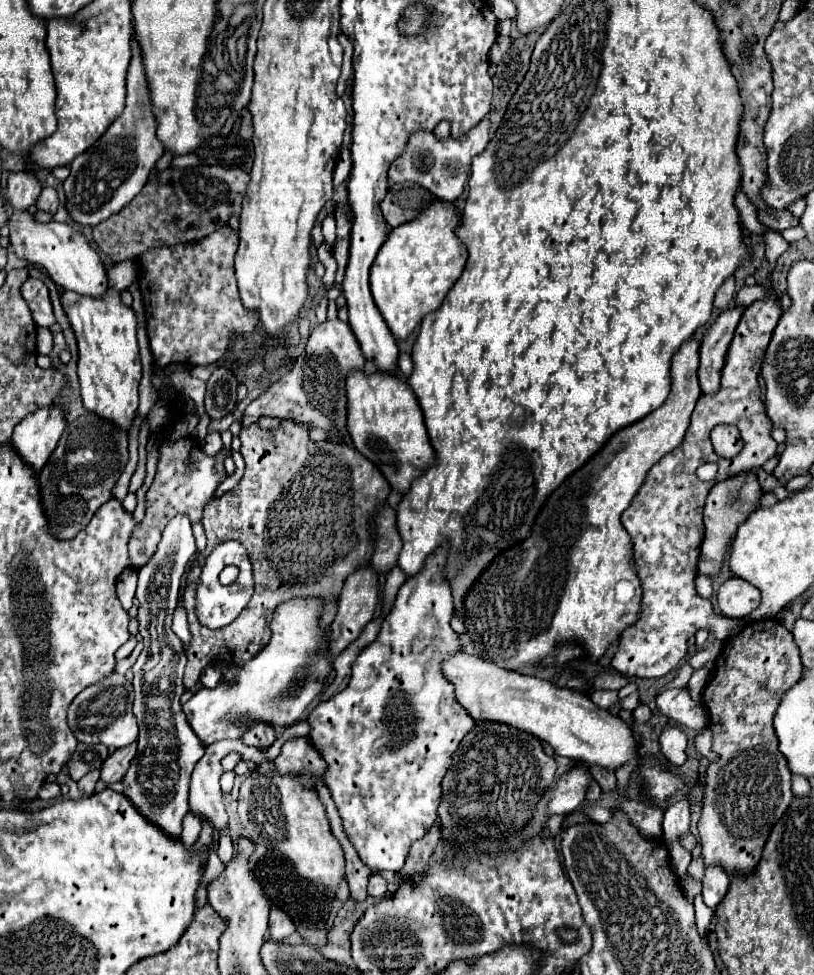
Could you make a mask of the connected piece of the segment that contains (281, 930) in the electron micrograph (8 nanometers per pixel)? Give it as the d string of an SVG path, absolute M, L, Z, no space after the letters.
M271 909L269 915L269 933L273 941L285 941L291 933L295 933L293 921L279 909Z

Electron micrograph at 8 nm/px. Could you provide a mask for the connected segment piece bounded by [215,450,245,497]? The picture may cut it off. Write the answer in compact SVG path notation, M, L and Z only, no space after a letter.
M232 450L231 457L235 463L236 470L231 476L228 476L225 481L221 483L221 485L219 485L217 491L215 491L215 495L217 495L217 497L220 497L223 495L223 493L233 489L240 482L242 476L244 475L245 463L241 453L239 451Z

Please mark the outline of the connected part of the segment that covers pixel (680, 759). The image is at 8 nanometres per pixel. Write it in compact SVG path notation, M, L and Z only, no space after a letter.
M667 723L659 741L661 741L661 753L665 755L665 759L671 765L681 767L685 763L685 759L687 759L687 755L685 755L687 735L679 727L673 727L671 723Z

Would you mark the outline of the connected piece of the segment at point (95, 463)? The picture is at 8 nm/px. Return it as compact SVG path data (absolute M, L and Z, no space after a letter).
M75 335L65 337L67 349L71 353L71 360L63 369L69 375L69 389L65 397L61 397L59 405L65 409L65 431L51 453L45 467L39 471L39 497L43 505L43 513L47 517L49 533L55 539L71 539L75 537L93 517L93 513L111 499L111 489L119 479L125 463L129 459L127 451L127 433L119 431L105 419L89 413L79 395L79 381L77 381L78 347Z

